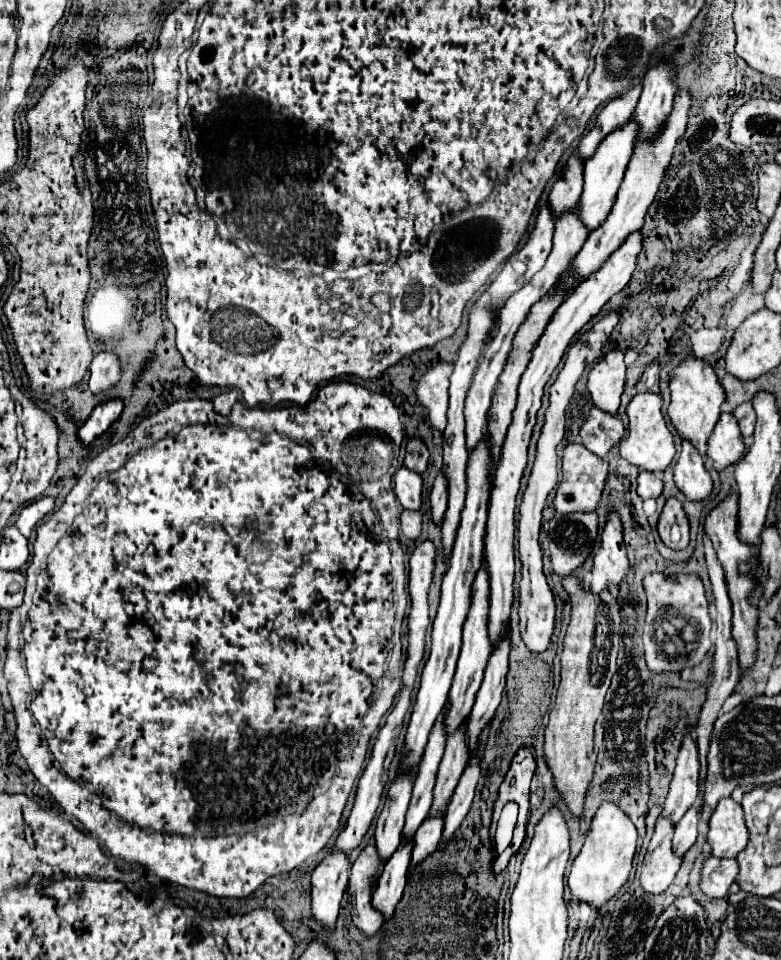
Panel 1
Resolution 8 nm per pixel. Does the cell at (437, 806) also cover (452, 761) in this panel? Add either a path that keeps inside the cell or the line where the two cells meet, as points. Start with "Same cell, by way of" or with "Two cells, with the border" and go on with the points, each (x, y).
Same cell, by way of (448, 785)

